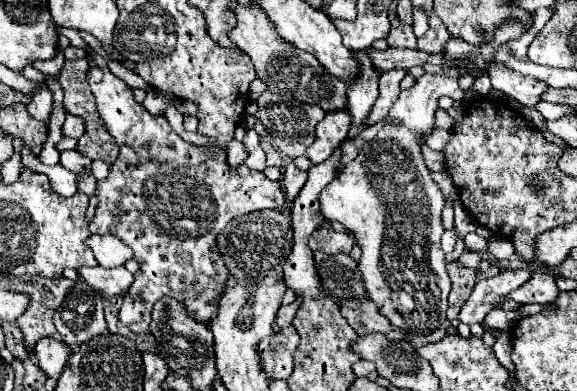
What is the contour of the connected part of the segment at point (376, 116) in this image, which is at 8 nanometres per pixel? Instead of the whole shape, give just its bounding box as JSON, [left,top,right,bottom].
[362,71,406,127]

